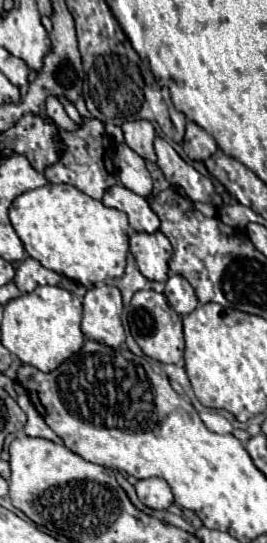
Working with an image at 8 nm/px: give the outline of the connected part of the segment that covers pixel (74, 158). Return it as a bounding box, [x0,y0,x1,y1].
[44,119,116,199]

